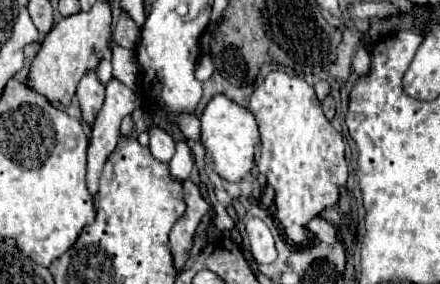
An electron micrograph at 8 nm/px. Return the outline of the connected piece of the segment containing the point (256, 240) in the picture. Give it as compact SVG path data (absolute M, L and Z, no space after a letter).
M253 217L247 221L247 235L251 241L251 253L257 263L273 263L277 259L273 235L261 219Z

